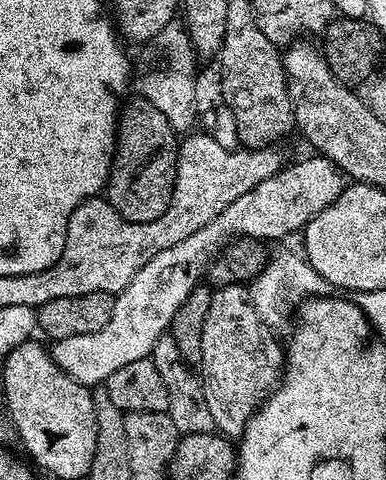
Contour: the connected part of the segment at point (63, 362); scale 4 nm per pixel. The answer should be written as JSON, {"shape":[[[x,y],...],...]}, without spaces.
{"shape":[[[320,155],[305,157],[294,165],[286,164],[274,177],[263,179],[247,195],[239,195],[231,207],[223,207],[211,223],[199,227],[195,235],[187,235],[183,243],[159,251],[131,279],[122,293],[113,299],[111,320],[103,331],[91,335],[71,335],[71,339],[52,342],[53,362],[71,379],[90,387],[100,386],[114,371],[126,363],[149,357],[155,343],[166,336],[169,324],[175,319],[175,311],[183,307],[183,299],[208,274],[209,266],[224,250],[225,246],[238,237],[251,237],[258,241],[272,243],[288,233],[304,230],[305,224],[319,215],[339,199],[347,184],[346,174],[337,164]]]}

